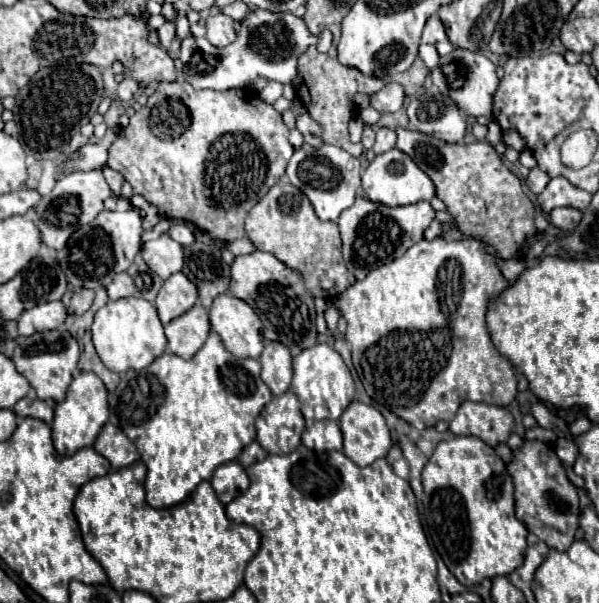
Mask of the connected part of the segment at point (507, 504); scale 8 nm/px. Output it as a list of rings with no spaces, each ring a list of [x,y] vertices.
[[[452,437],[448,441],[440,441],[428,459],[422,471],[424,485],[424,519],[430,533],[430,539],[444,559],[446,567],[454,573],[454,577],[472,587],[482,579],[492,579],[496,575],[508,575],[516,567],[520,567],[522,551],[526,551],[526,527],[514,515],[514,485],[512,477],[504,461],[496,455],[496,451],[480,441],[478,437]]]

